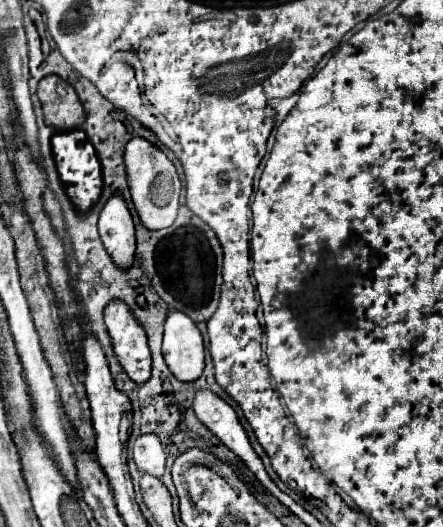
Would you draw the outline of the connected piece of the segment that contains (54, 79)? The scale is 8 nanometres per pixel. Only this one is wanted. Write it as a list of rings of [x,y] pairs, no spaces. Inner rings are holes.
[[[45,76],[39,82],[37,96],[41,100],[47,126],[59,132],[71,132],[81,128],[85,122],[85,112],[75,90],[59,76]]]

